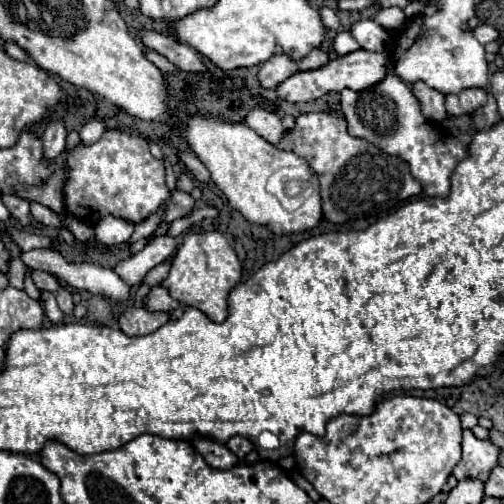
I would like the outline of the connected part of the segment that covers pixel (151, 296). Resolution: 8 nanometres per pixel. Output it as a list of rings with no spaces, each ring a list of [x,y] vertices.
[[[156,285],[154,293],[150,289],[150,293],[142,299],[142,303],[144,303],[144,309],[148,309],[148,311],[168,311],[168,313],[180,305],[176,299],[170,297],[170,293],[164,285]]]

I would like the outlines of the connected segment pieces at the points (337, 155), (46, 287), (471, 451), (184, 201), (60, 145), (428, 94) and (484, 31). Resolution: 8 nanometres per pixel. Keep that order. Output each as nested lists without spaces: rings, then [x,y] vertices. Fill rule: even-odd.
[[[304,113],[296,119],[296,125],[286,131],[276,147],[282,151],[294,151],[298,157],[308,161],[320,181],[322,213],[332,223],[346,223],[350,219],[366,217],[380,219],[398,209],[406,199],[422,193],[422,185],[412,177],[406,161],[380,153],[364,139],[350,137],[344,117],[330,113]]]
[[[28,269],[28,273],[30,273],[34,285],[36,285],[40,291],[52,291],[52,293],[56,293],[56,289],[60,287],[58,279],[56,279],[54,275],[46,273],[46,271],[40,271],[40,269]]]
[[[468,429],[462,433],[462,459],[454,467],[454,477],[476,477],[480,481],[486,481],[490,471],[500,463],[500,449],[490,441],[476,439]]]
[[[174,191],[172,193],[172,199],[168,201],[166,209],[164,209],[164,217],[162,217],[162,223],[172,223],[184,215],[188,215],[194,207],[194,199],[190,197],[190,193],[184,193],[184,191]]]
[[[50,121],[46,125],[46,131],[42,135],[42,143],[44,143],[44,159],[46,163],[54,163],[56,157],[64,151],[66,145],[66,129],[62,121]]]
[[[418,81],[412,85],[412,93],[418,97],[420,105],[422,105],[422,113],[430,119],[430,121],[444,121],[448,117],[446,109],[444,109],[444,95],[432,87],[428,87],[426,83]]]
[[[478,27],[474,33],[476,33],[476,37],[478,37],[478,41],[480,41],[482,45],[498,39],[498,31],[492,29],[492,27]],[[492,33],[494,33],[494,35],[492,35]]]

